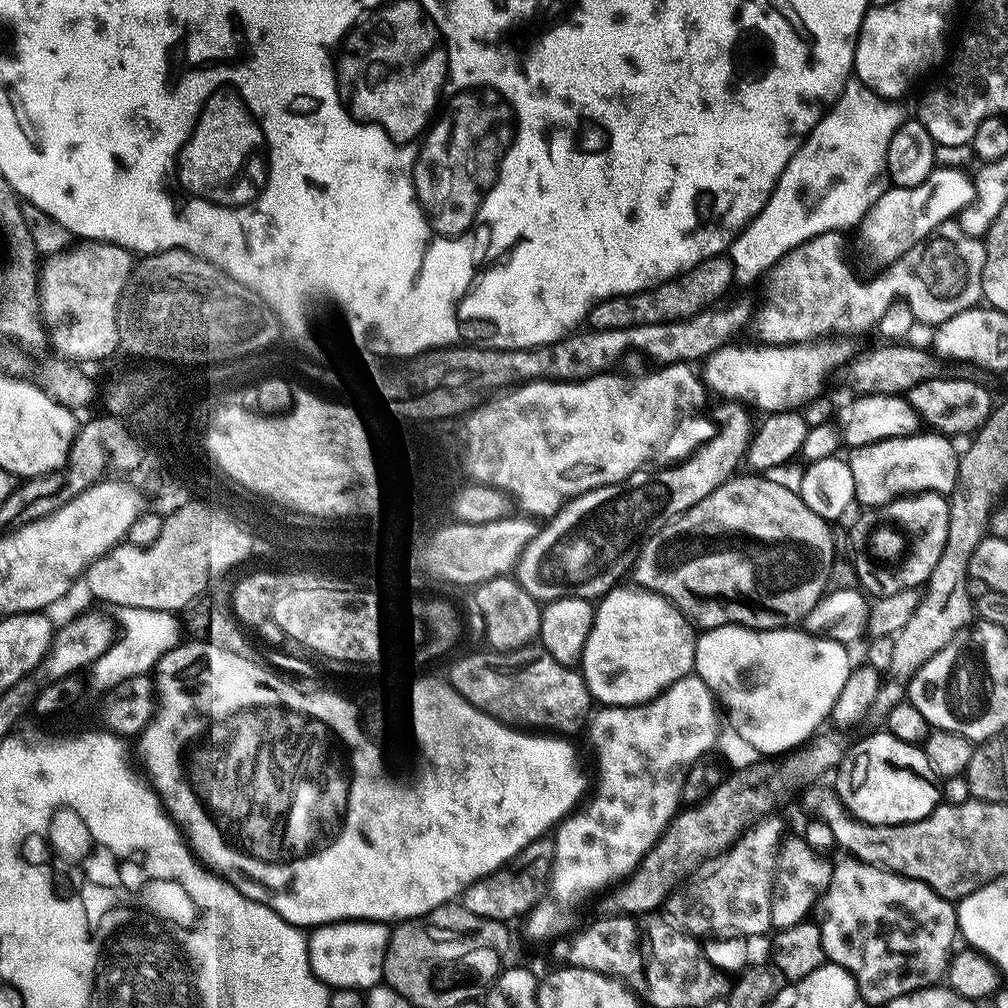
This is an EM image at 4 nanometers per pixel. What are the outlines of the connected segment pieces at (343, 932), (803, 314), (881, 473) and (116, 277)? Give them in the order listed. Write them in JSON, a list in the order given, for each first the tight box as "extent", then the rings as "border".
[{"extent":[308,920,389,989],"border":[[[349,920],[313,927],[308,936],[308,957],[314,974],[329,989],[373,988],[384,978],[389,931],[387,923],[370,920]]]},{"extent":[756,232,986,346],"border":[[[827,232],[810,238],[805,244],[799,244],[780,259],[780,263],[771,269],[776,286],[776,301],[768,304],[756,316],[756,332],[768,346],[782,344],[803,344],[828,338],[833,332],[836,336],[856,336],[859,332],[868,332],[877,327],[886,310],[896,301],[908,304],[916,322],[935,326],[962,314],[962,310],[977,307],[981,303],[982,268],[986,266],[986,250],[983,239],[974,236],[955,234],[956,236],[933,235],[915,244],[891,261],[873,280],[860,280],[858,273],[848,261],[848,244],[844,232]]]},{"extent":[846,434,958,505],"border":[[[939,434],[920,435],[899,436],[851,449],[852,457],[848,456],[846,461],[852,475],[857,505],[887,504],[890,500],[921,492],[951,493],[956,484],[958,463],[957,449],[952,449],[953,441]]]},{"extent":[44,243,134,362],"border":[[[98,243],[95,247],[81,249],[70,256],[49,264],[44,279],[44,307],[48,294],[54,294],[54,304],[50,312],[45,310],[56,343],[52,345],[72,362],[82,360],[109,359],[109,349],[116,342],[116,326],[112,323],[113,305],[116,304],[118,290],[122,290],[122,282],[132,278],[134,267],[133,253],[116,244]]]}]

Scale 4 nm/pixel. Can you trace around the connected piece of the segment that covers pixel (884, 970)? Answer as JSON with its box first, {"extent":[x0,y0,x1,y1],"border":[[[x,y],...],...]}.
{"extent":[818,858,958,1006],"border":[[[843,858],[844,860],[835,861],[832,864],[832,873],[830,874],[830,882],[824,887],[824,892],[820,896],[818,905],[818,925],[822,931],[821,940],[824,947],[824,955],[831,963],[842,966],[854,978],[856,990],[861,1001],[864,1000],[868,1004],[880,1004],[886,1006],[894,998],[902,998],[902,994],[910,994],[916,990],[923,988],[931,988],[939,985],[945,979],[948,965],[954,955],[954,947],[952,943],[958,940],[958,929],[956,927],[956,909],[953,901],[943,900],[936,892],[930,890],[928,886],[917,880],[910,880],[904,876],[898,876],[893,872],[887,872],[885,868],[875,868],[869,864],[863,864],[860,860],[851,858]]]}

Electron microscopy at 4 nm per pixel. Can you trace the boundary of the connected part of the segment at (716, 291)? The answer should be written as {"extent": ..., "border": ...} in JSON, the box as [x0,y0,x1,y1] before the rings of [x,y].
{"extent":[586,254,733,332],"border":[[[724,254],[711,256],[702,262],[698,262],[690,270],[680,273],[673,280],[656,284],[652,288],[644,288],[640,292],[631,292],[630,294],[611,296],[605,300],[599,300],[588,312],[586,324],[591,331],[601,332],[602,330],[626,330],[634,326],[658,326],[659,324],[674,322],[675,320],[688,320],[702,310],[719,305],[723,301],[720,299],[727,294],[728,287],[733,287],[733,284],[731,259]]]}

